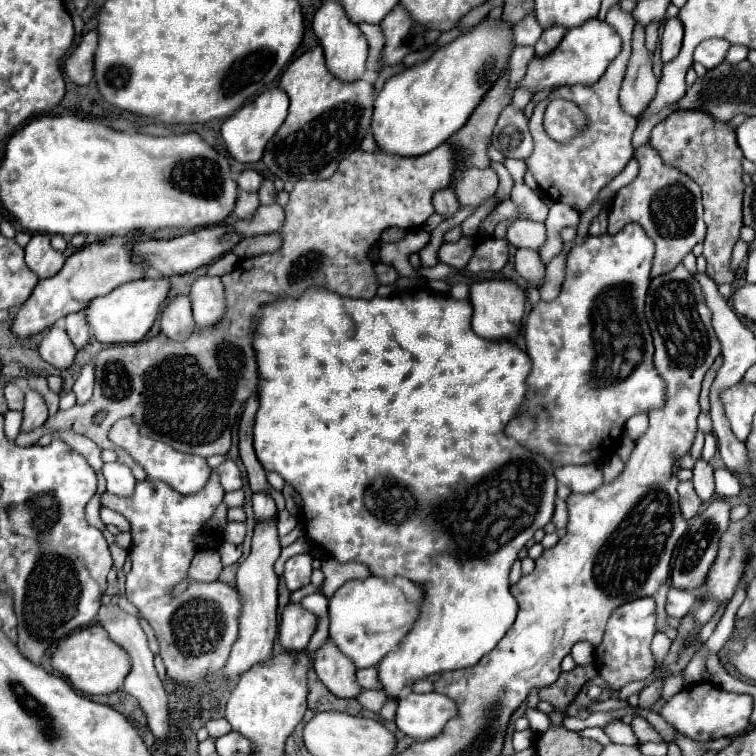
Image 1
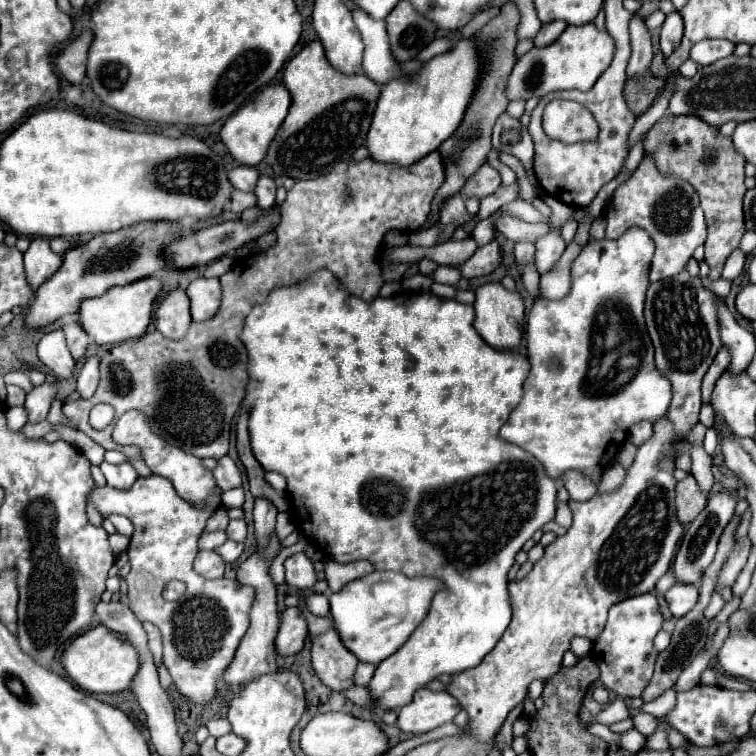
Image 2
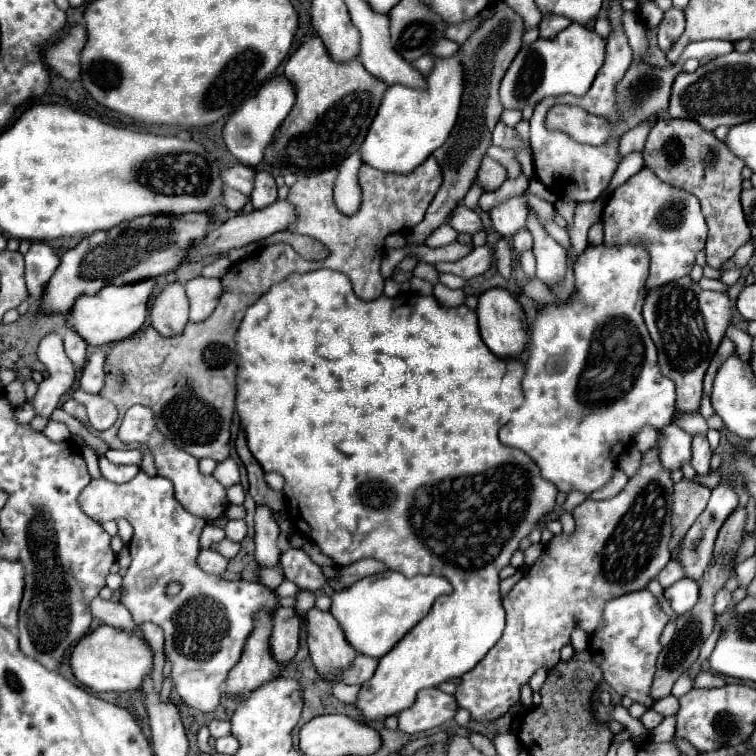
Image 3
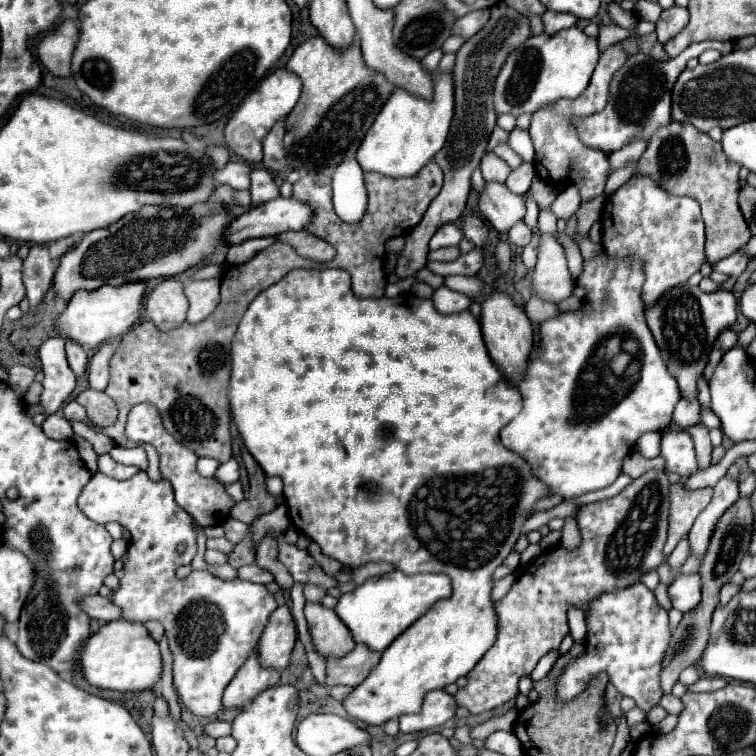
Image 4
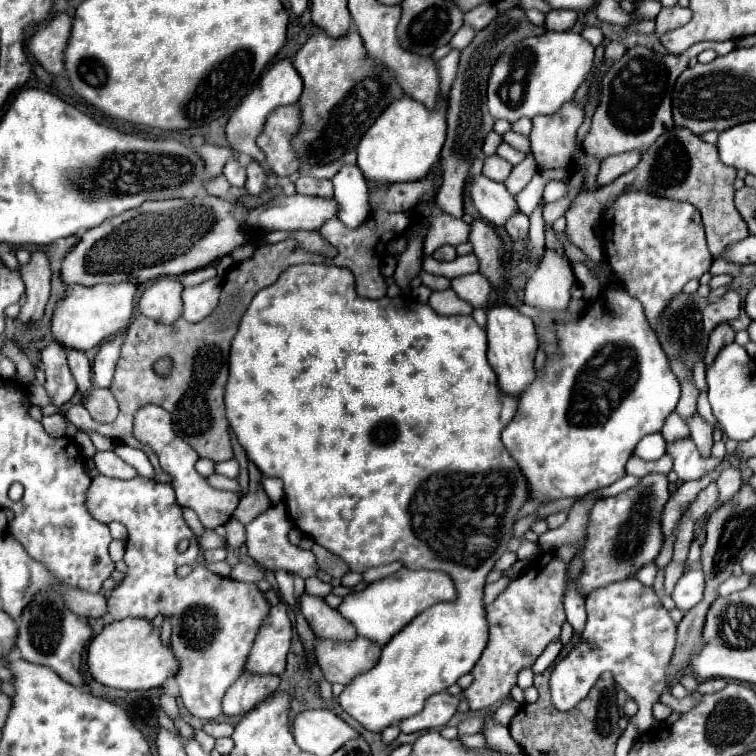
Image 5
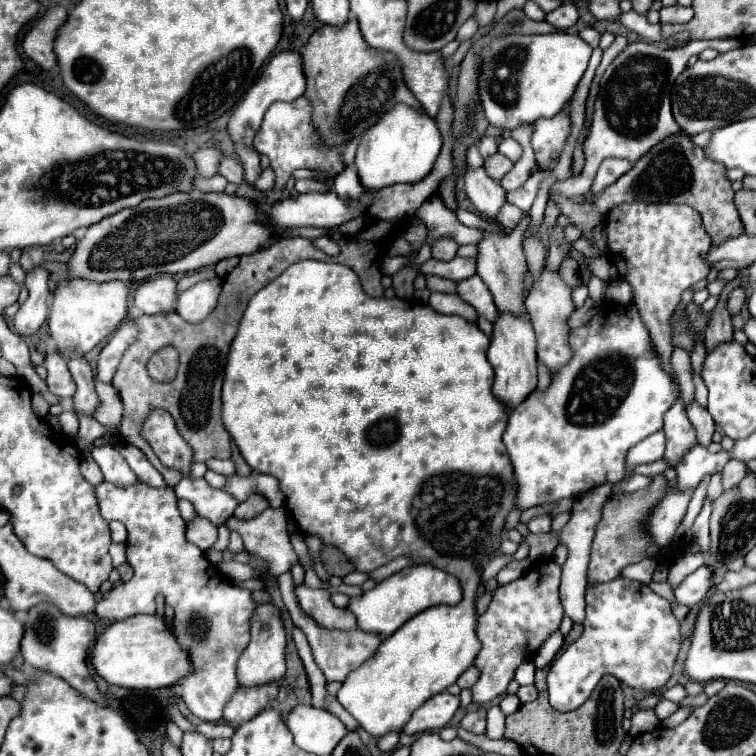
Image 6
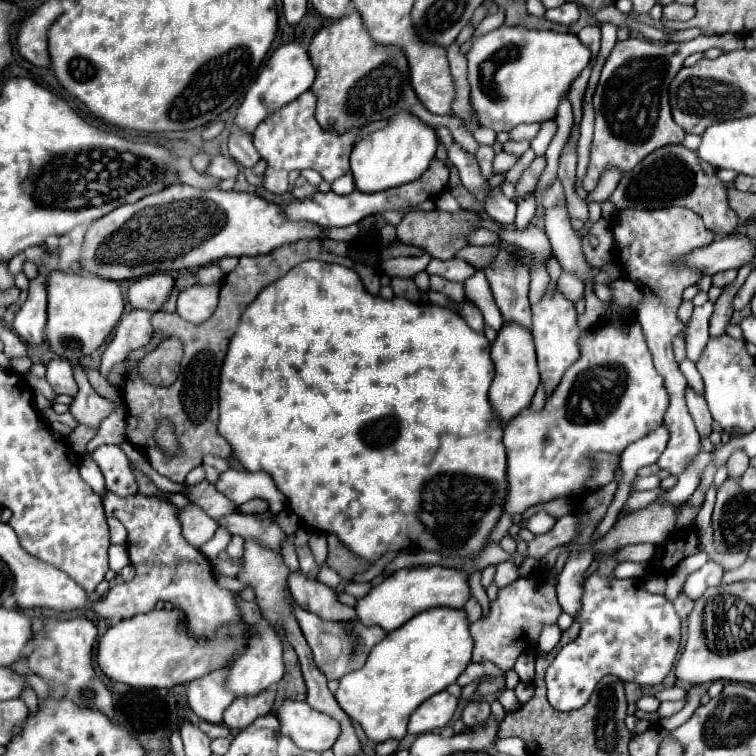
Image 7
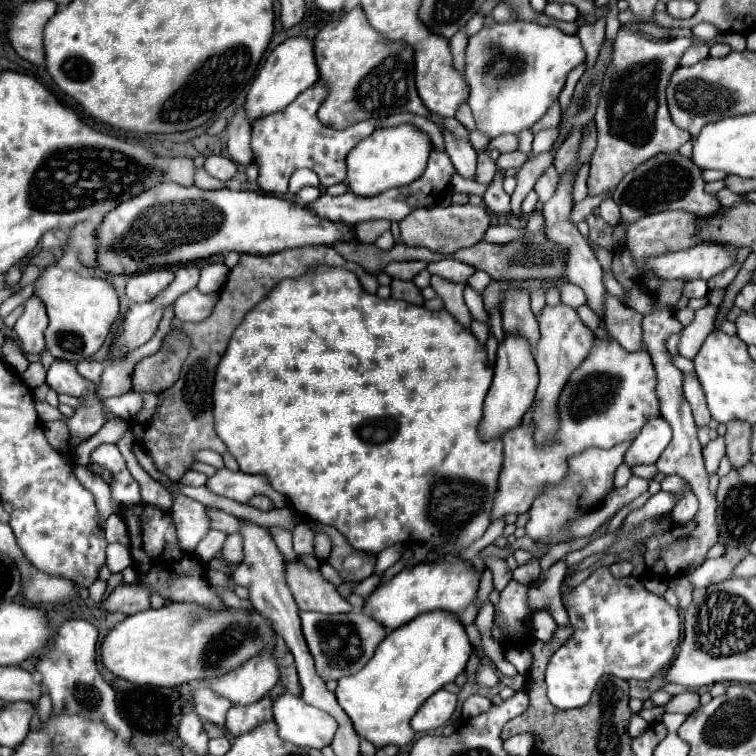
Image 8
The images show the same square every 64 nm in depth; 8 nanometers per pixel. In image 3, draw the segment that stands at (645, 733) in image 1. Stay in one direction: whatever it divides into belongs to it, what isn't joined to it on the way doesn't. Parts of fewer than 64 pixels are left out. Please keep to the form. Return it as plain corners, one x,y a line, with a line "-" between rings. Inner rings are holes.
646,710
646,712
640,716
640,722
644,724
644,728
646,728
646,730
654,730
654,728
662,722
662,716
660,716
660,714
656,714
654,710

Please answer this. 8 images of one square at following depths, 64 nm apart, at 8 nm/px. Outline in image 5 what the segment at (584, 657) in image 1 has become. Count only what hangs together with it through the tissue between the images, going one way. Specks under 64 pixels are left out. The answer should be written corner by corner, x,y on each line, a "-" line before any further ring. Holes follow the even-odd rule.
568,586
566,598
564,598
564,608
566,608
566,618
572,624
576,634
582,634
584,624
586,624
586,610
584,610
584,600
582,596
574,590
574,586

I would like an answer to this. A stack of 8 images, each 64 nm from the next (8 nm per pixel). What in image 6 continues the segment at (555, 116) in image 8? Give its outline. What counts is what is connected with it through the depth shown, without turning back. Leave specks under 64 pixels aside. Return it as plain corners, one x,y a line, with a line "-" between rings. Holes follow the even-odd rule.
524,126
524,128
516,128
512,132
512,138
516,142
520,142
522,148
528,148
530,146
530,134
532,134
532,126
-
532,150
524,152
524,156
520,158
520,162
516,162
514,168
502,178
500,184
506,188
506,192
518,190
528,180
528,176
532,174
532,168
530,166
534,168
534,154
532,154

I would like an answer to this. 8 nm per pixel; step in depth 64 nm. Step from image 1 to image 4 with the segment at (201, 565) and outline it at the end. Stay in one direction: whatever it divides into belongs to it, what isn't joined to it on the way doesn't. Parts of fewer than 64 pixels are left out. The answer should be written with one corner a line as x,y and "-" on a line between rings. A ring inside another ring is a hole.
206,550
204,560
206,560
210,566
222,566
222,564
228,562
228,556
222,554
222,552
218,552
218,550

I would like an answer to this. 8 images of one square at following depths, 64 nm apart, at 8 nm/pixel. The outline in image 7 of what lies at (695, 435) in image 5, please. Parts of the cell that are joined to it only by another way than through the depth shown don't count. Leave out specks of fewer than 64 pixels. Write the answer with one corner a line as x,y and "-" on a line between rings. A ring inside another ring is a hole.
686,388
686,402
688,402
688,412
696,424
696,430
700,434
700,438
710,436
712,432
712,416
708,412
706,400
702,396
698,396
692,388

